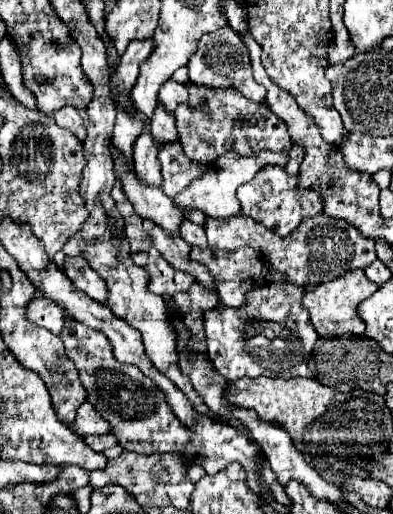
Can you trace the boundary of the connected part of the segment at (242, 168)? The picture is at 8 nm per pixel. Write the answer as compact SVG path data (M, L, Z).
M262 150L262 152L252 154L252 156L240 156L238 152L226 152L220 158L216 158L216 162L212 162L208 166L208 170L202 174L202 178L192 180L180 194L176 194L174 204L176 204L176 208L182 210L182 214L186 214L188 210L200 210L208 218L236 216L240 212L240 202L236 198L236 188L242 186L244 182L248 182L252 176L256 176L256 172L262 170L266 164L284 166L286 162L288 162L288 152Z

